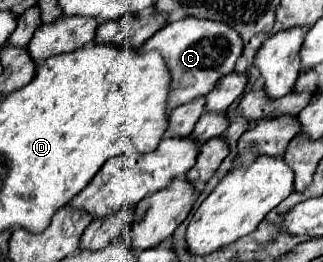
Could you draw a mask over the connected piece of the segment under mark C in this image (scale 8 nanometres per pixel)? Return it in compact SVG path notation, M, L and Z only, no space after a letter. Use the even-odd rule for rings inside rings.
M188 17L182 21L168 23L164 29L160 29L152 39L148 39L142 45L140 53L152 51L152 49L158 49L162 53L172 73L170 99L168 99L168 107L172 111L174 107L188 103L198 95L206 95L222 75L228 75L230 71L234 71L236 59L242 55L244 43L242 43L242 37L224 21Z

